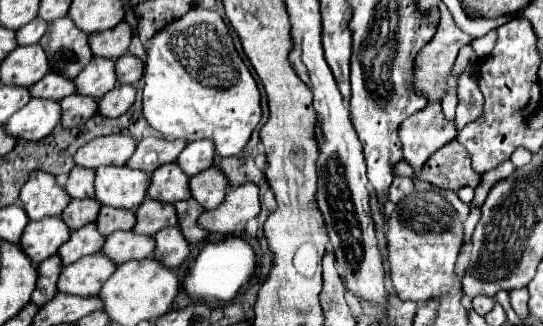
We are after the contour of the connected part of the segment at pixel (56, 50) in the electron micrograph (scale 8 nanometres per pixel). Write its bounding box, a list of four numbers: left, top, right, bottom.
[44,16,92,80]

